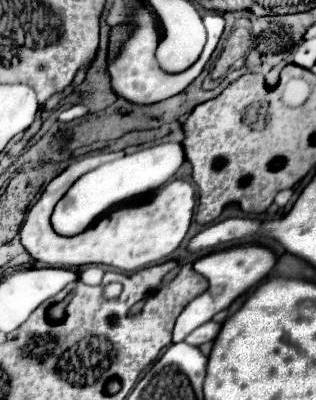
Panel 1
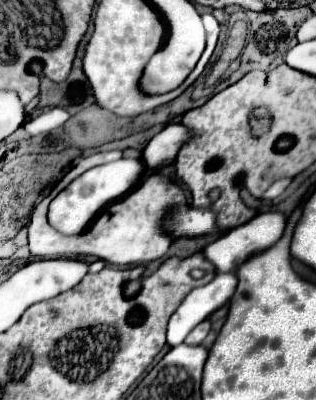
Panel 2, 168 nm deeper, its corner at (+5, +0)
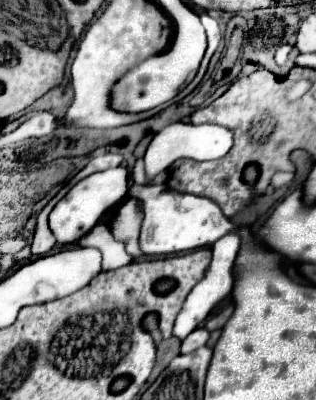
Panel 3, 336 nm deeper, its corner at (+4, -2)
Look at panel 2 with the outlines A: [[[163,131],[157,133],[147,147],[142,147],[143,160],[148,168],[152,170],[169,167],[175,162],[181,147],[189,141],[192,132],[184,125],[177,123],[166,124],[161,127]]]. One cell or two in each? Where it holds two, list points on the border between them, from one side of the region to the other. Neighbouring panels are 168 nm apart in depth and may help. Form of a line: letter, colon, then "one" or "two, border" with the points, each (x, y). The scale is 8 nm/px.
A: one

